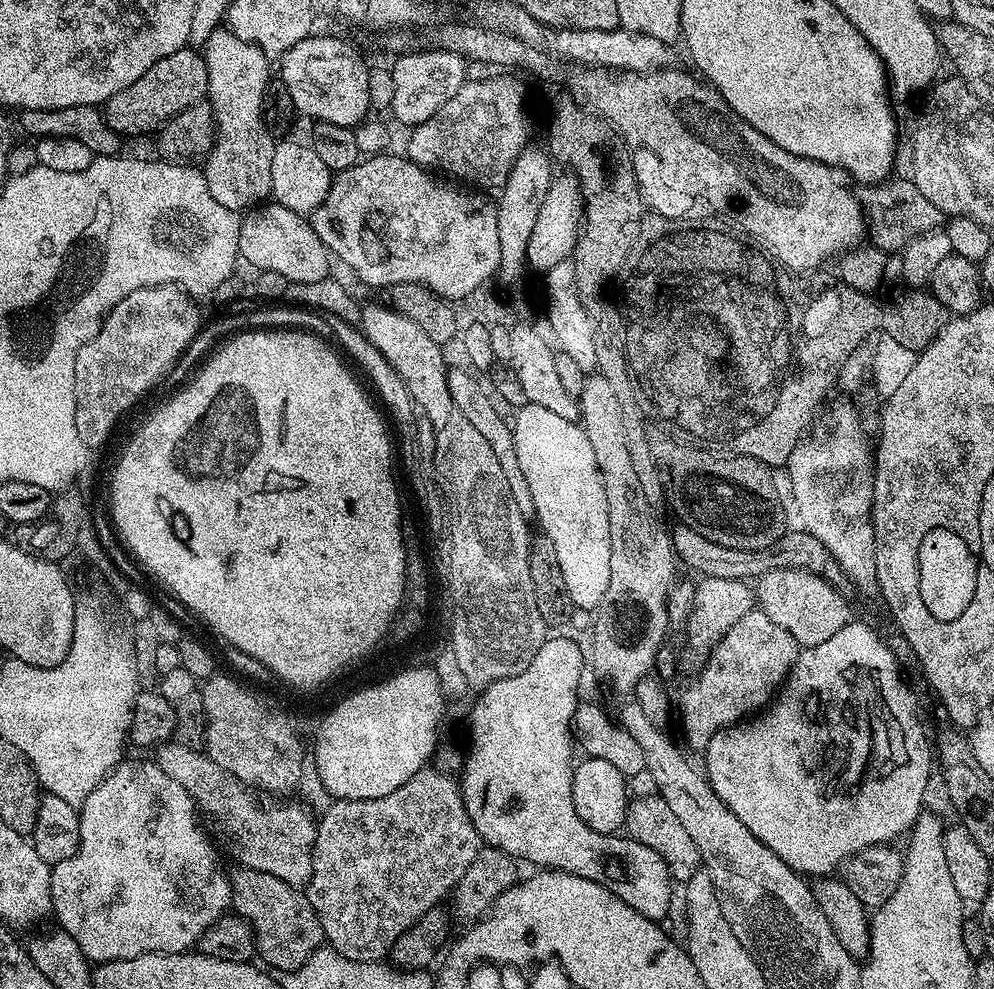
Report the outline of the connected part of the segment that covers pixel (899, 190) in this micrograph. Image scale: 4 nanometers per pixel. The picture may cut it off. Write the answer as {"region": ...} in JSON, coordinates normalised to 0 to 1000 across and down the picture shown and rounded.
{"region":[[[894,180],[886,182],[884,186],[874,186],[866,189],[863,194],[865,209],[869,211],[871,219],[871,235],[876,246],[890,257],[907,253],[916,243],[930,238],[931,235],[946,233],[951,230],[952,217],[940,205],[936,204],[924,192],[915,180],[901,182]]]}

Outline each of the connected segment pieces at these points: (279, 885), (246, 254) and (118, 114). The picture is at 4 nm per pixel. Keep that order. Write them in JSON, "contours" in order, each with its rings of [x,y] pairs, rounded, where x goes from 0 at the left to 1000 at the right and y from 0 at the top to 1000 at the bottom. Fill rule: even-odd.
{"contours":[[[[237,876],[237,879],[232,879],[231,889],[233,892],[232,921],[243,927],[258,943],[258,961],[261,970],[266,970],[267,973],[265,972],[265,974],[271,980],[278,979],[274,981],[279,984],[300,981],[327,953],[320,924],[316,922],[316,917],[305,901],[293,898],[288,892],[284,892],[284,888],[276,888],[276,884],[264,884],[260,880],[244,876]]],[[[266,204],[244,219],[239,237],[239,253],[244,266],[255,267],[263,275],[276,274],[286,278],[292,287],[311,287],[331,282],[330,251],[316,237],[313,225],[303,215],[288,212],[277,204]]],[[[190,47],[163,59],[163,63],[155,63],[155,67],[151,67],[151,71],[147,71],[147,75],[143,75],[143,79],[139,79],[139,83],[131,83],[131,87],[127,87],[127,91],[119,91],[119,95],[115,95],[108,101],[103,106],[103,112],[109,125],[120,133],[122,139],[145,138],[148,133],[153,135],[164,129],[167,122],[183,115],[183,111],[202,104],[208,95],[207,63],[198,50]]]]}

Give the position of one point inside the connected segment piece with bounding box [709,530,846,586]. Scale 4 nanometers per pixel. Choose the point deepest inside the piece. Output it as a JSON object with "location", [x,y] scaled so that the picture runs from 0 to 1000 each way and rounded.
{"location":[802,555]}

